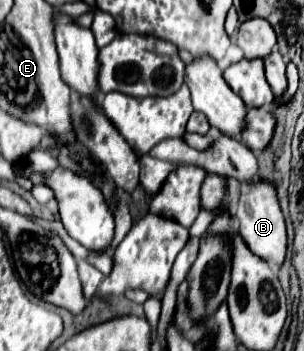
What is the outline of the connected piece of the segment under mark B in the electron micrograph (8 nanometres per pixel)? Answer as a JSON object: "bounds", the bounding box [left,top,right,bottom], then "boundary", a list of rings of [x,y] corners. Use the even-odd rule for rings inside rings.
{"bounds":[236,179,288,271],"boundary":[[[262,179],[250,181],[244,187],[242,195],[240,195],[236,217],[240,219],[240,237],[244,239],[244,243],[248,245],[248,249],[256,257],[268,261],[274,271],[278,271],[284,265],[284,259],[286,259],[288,235],[286,235],[286,223],[284,223],[284,215],[280,211],[278,199],[276,199],[274,185],[262,181]]]}

